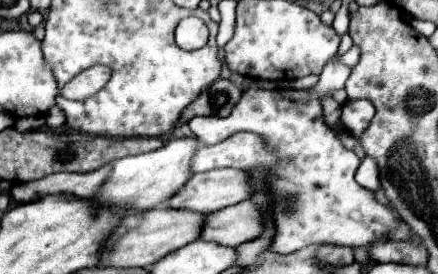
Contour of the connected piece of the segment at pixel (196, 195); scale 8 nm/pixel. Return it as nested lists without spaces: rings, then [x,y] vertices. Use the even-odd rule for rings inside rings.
[[[222,168],[222,170],[208,170],[202,174],[194,174],[170,200],[166,200],[166,206],[174,210],[192,210],[198,214],[210,214],[214,210],[238,204],[248,196],[250,196],[248,174],[234,168]]]

